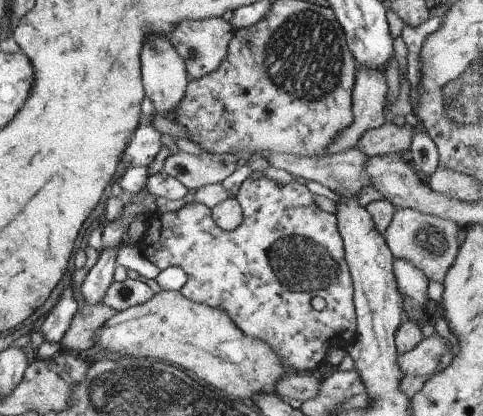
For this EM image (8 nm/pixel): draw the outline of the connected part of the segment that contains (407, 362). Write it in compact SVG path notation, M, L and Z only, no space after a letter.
M439 334L422 339L422 342L406 354L398 355L396 362L404 377L428 376L436 372L440 358L451 350L450 342Z

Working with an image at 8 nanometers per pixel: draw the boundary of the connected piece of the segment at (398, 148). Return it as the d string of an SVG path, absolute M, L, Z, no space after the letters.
M385 122L375 129L366 130L360 137L357 149L368 156L378 154L400 153L408 156L412 138L416 138L416 125L406 123L402 126L393 122Z

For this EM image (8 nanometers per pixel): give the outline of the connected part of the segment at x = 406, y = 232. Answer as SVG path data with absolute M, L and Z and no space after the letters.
M401 208L395 209L392 222L383 231L383 237L395 258L408 260L412 266L420 268L430 281L444 284L446 273L459 251L458 231L460 226L453 220L411 208Z

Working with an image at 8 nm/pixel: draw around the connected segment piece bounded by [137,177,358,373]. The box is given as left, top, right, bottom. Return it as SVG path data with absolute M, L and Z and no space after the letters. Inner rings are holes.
M248 177L242 182L238 193L235 195L243 212L242 224L240 224L238 228L231 231L222 230L222 228L214 222L211 209L195 200L190 204L182 206L182 208L176 210L176 212L160 212L150 216L149 221L146 222L146 232L137 247L138 250L141 250L142 256L158 266L160 270L171 266L180 266L180 268L186 272L186 276L188 276L186 284L179 290L186 298L198 304L210 306L210 308L222 308L222 310L230 316L230 320L234 322L234 326L238 326L246 336L268 344L268 346L280 356L282 364L290 370L290 373L310 372L310 370L320 366L322 360L326 360L326 355L330 348L339 347L346 349L349 344L354 342L358 333L357 316L354 306L354 284L345 258L343 238L340 236L340 232L338 232L336 215L326 212L325 210L320 210L320 208L316 206L316 202L314 202L313 196L314 194L305 184L298 182L278 184L276 180L269 180L265 177L256 180ZM317 296L324 298L327 302L326 307L320 311L312 308L312 299Z

